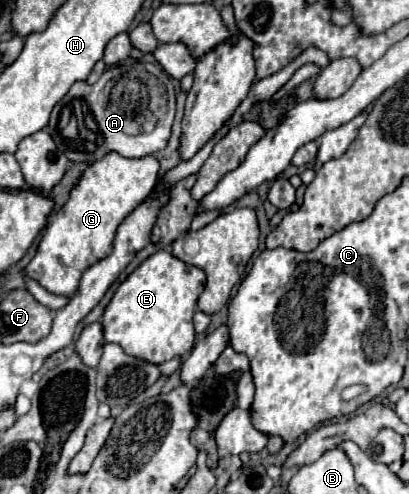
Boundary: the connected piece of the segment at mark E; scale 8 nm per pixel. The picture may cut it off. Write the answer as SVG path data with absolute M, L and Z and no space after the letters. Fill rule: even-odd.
M161 249L147 257L115 291L103 313L105 341L117 343L127 355L161 365L173 357L183 357L193 349L193 313L203 293L205 271L183 263L171 251Z

